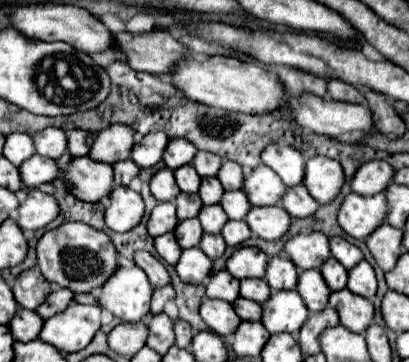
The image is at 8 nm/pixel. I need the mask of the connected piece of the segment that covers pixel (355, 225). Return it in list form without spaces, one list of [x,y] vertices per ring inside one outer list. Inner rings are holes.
[[[348,194],[340,212],[338,222],[344,228],[346,234],[350,234],[356,240],[366,240],[380,224],[384,224],[388,212],[386,194],[376,196],[360,196],[360,194]]]

